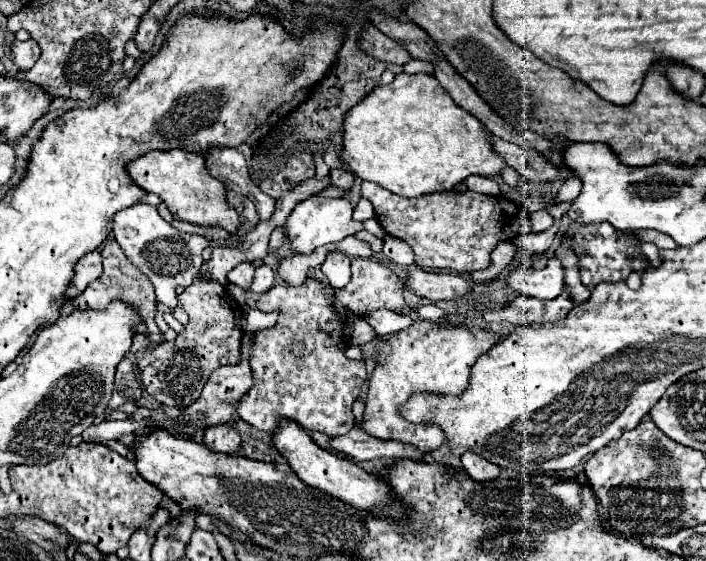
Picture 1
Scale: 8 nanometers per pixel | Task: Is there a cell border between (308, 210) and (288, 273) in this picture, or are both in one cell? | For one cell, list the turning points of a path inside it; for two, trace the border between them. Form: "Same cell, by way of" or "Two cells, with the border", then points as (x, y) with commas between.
Two cells, with the border (296, 254), (313, 254), (314, 250), (317, 250), (319, 247), (325, 245), (334, 245)

